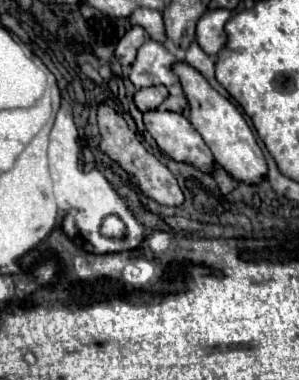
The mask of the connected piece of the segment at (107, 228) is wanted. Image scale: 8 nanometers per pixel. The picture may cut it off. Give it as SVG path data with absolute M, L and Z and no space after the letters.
M108 215L104 221L102 221L102 227L100 227L100 233L104 237L110 237L110 239L124 239L126 237L126 225L124 221L118 217L118 215Z

